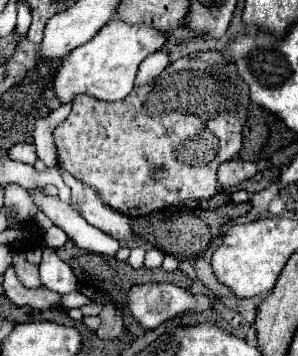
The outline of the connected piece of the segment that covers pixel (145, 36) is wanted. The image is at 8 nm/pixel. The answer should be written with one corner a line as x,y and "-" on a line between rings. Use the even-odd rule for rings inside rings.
113,19
105,27
101,27
91,41
73,49
71,55
63,59
55,75
55,91
63,99
63,103
73,101
73,97
79,93
87,93
103,101
125,99
135,85
135,77
141,61
147,55
161,51
165,43
167,37
163,35
163,31
159,31
153,25
143,25
143,23
129,25
125,21

